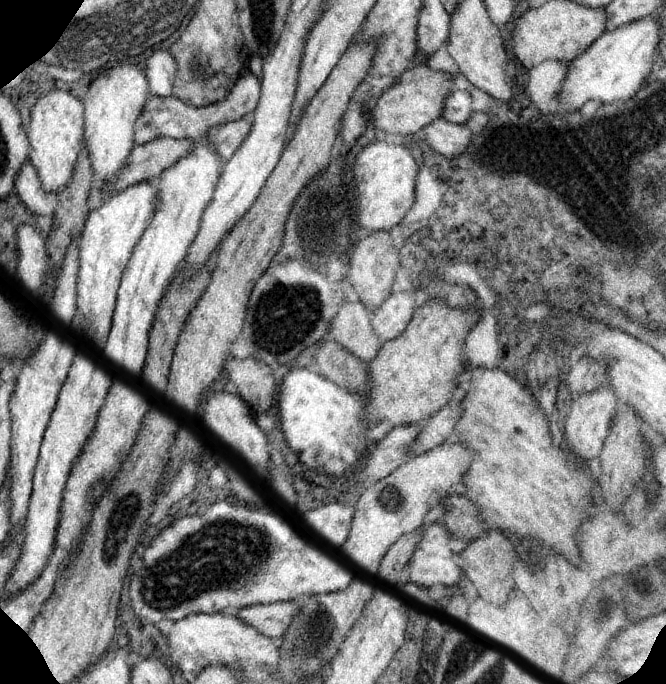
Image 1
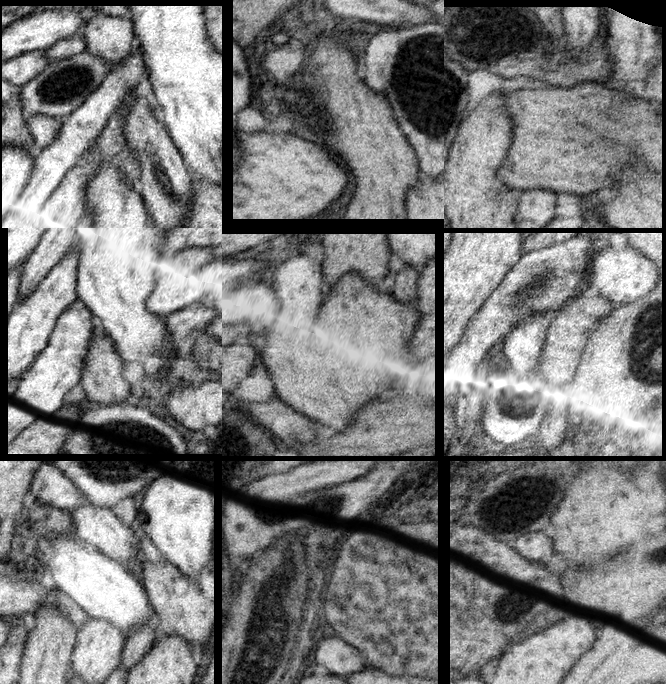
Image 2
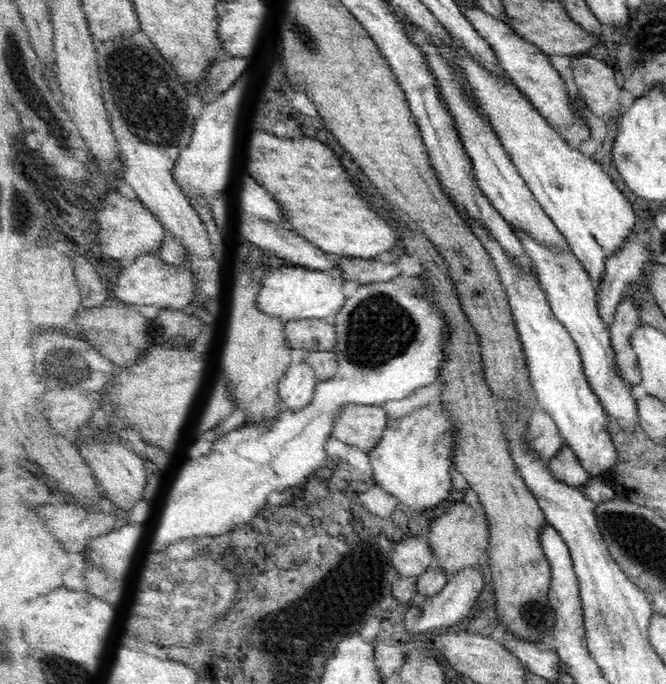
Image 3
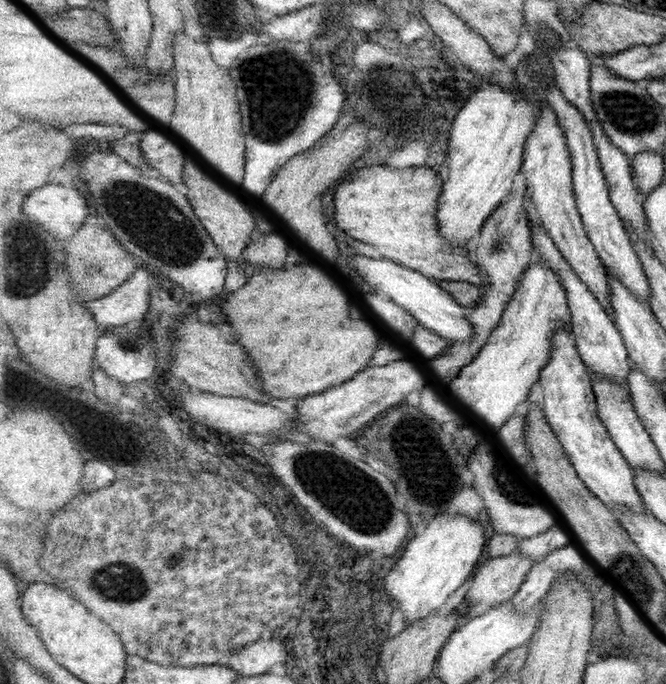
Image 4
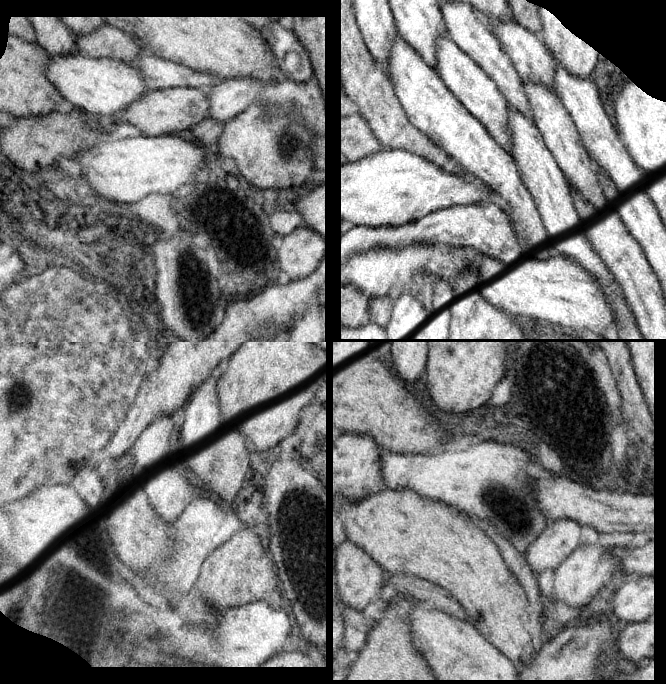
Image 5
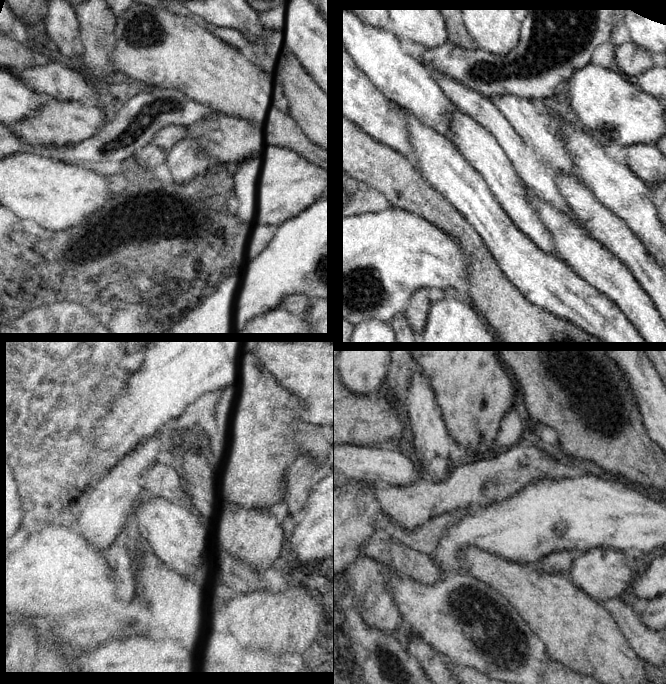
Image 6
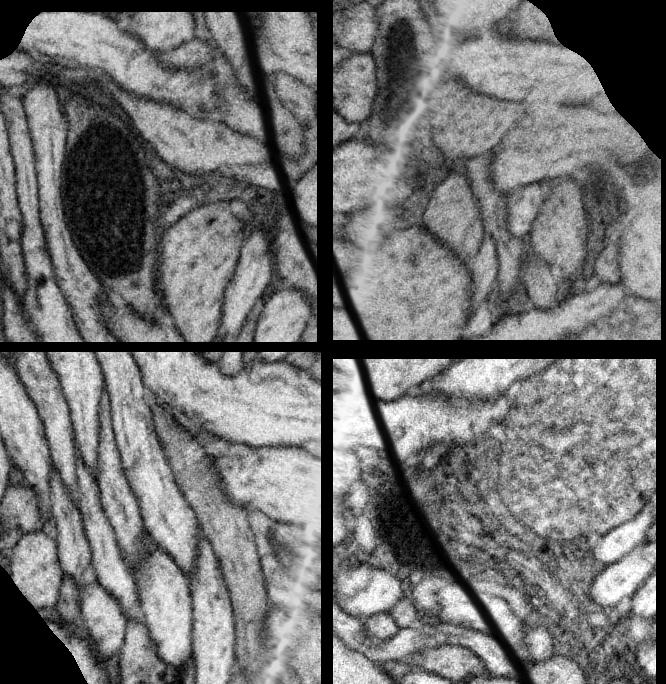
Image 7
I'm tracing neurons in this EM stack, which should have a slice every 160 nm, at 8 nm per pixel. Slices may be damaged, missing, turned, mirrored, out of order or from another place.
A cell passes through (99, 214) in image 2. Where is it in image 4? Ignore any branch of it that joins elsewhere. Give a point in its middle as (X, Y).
(484, 397)

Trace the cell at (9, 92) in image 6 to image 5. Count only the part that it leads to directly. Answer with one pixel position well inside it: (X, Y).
(105, 85)

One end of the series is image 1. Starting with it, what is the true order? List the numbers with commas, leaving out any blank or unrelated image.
1, 3, 6, 7, 5, 4, 2

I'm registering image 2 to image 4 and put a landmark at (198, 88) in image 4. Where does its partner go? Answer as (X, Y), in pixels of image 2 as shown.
(501, 113)

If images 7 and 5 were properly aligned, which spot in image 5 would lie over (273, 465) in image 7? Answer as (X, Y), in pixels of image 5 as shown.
(368, 208)

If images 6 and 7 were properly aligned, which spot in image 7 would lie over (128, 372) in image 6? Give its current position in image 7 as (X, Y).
(524, 434)

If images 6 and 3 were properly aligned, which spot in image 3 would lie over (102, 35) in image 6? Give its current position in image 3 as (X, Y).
(519, 668)

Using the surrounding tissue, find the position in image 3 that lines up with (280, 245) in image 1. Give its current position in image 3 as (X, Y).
(428, 376)

